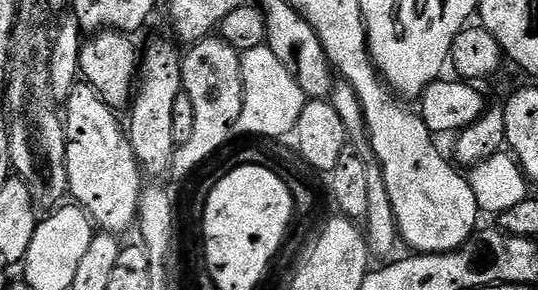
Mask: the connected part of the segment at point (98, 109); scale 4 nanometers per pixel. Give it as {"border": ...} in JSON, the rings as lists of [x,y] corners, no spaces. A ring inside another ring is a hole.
{"border":[[[80,80],[70,92],[68,101],[63,107],[62,121],[66,142],[64,163],[68,173],[68,194],[71,201],[80,206],[101,231],[120,236],[123,235],[123,230],[128,230],[131,226],[133,229],[137,225],[140,213],[142,171],[128,143],[125,127],[121,119],[120,122],[116,119],[116,114],[117,111],[107,106],[87,81]]]}

